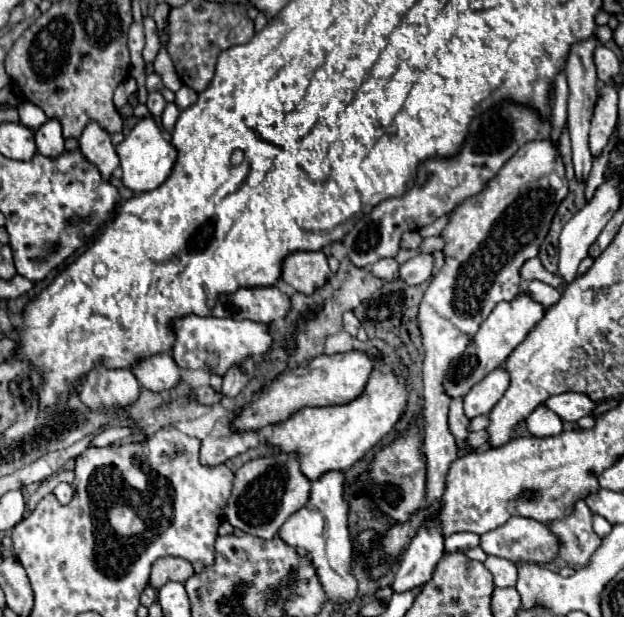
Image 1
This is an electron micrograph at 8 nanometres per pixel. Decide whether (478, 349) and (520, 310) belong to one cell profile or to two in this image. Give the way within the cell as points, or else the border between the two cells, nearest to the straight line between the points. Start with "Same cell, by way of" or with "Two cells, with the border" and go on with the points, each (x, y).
Same cell, by way of (499, 331)

